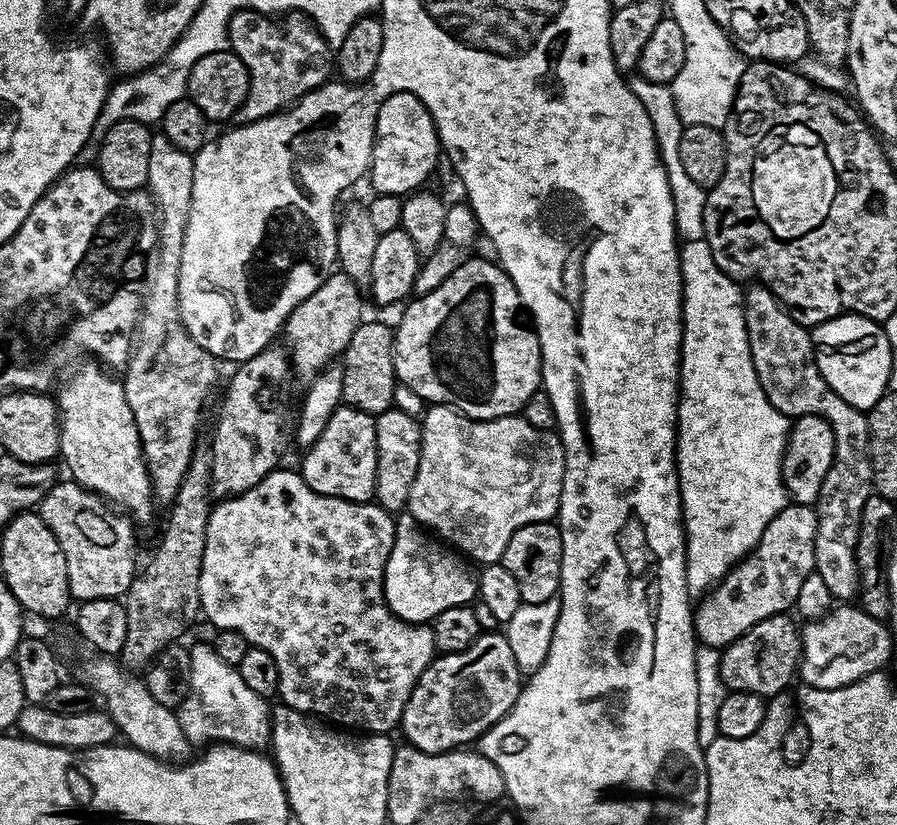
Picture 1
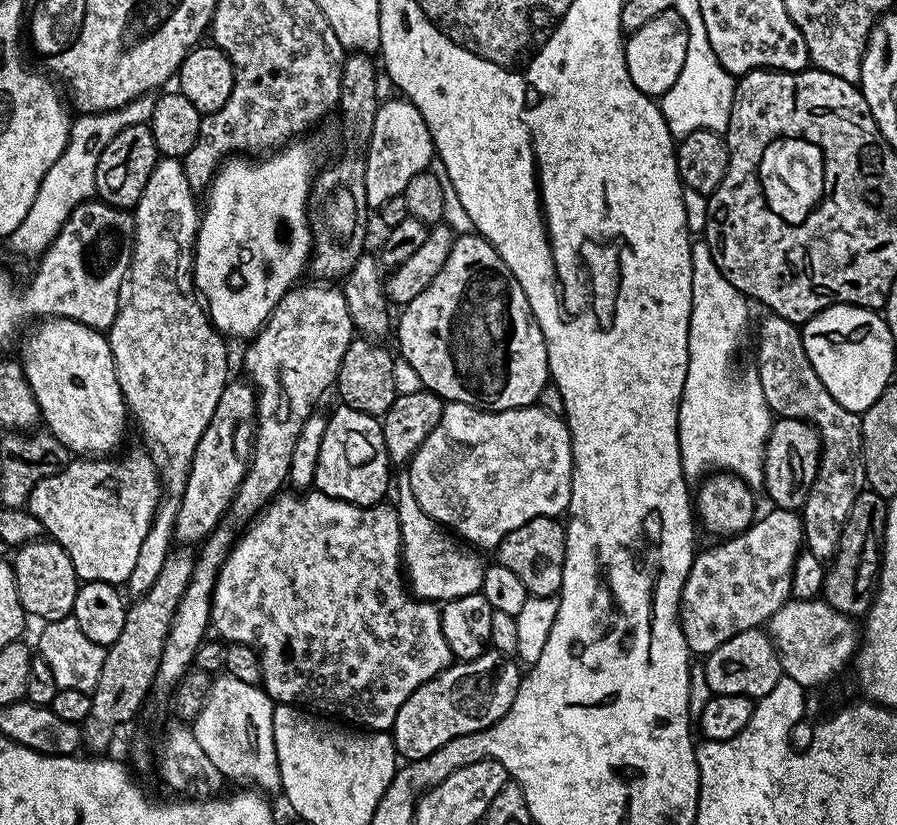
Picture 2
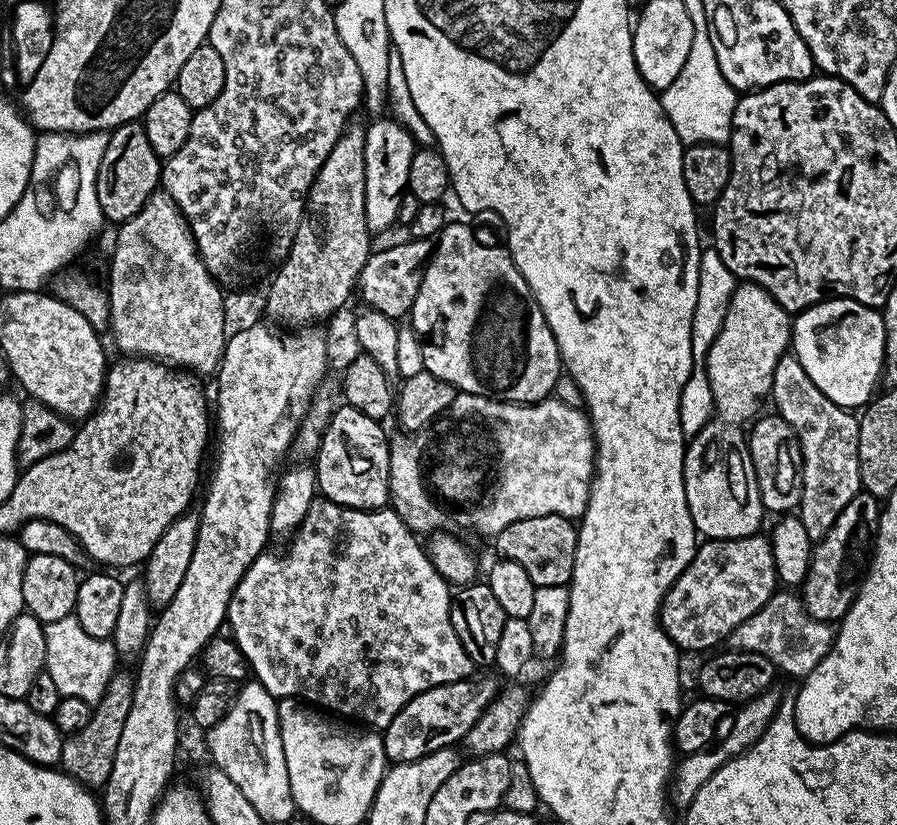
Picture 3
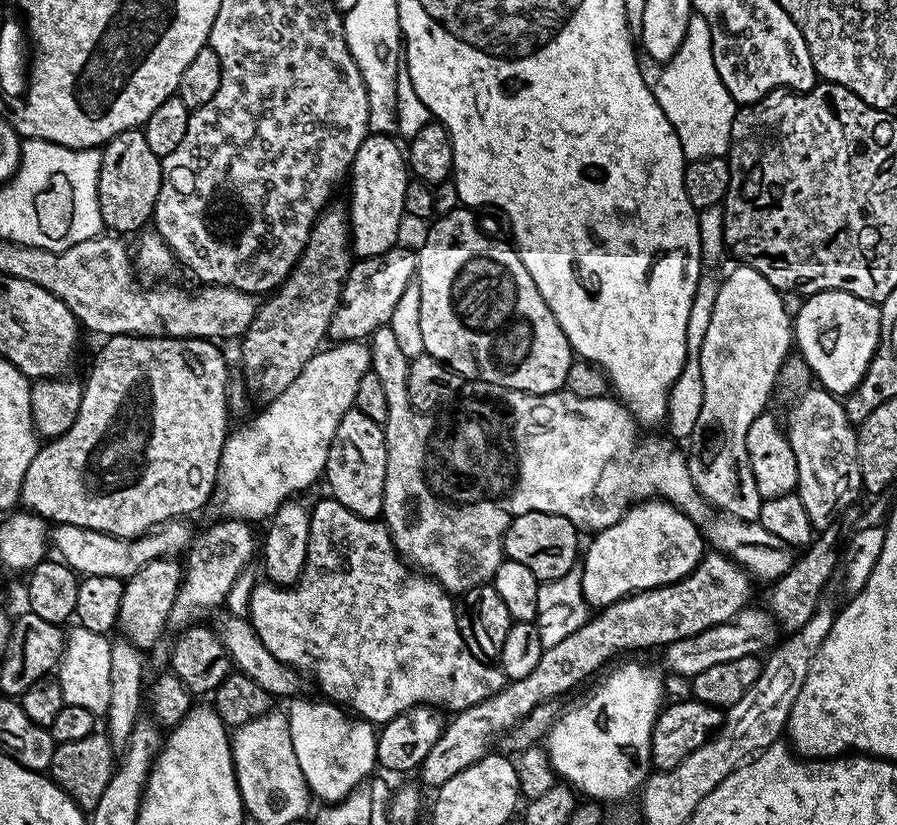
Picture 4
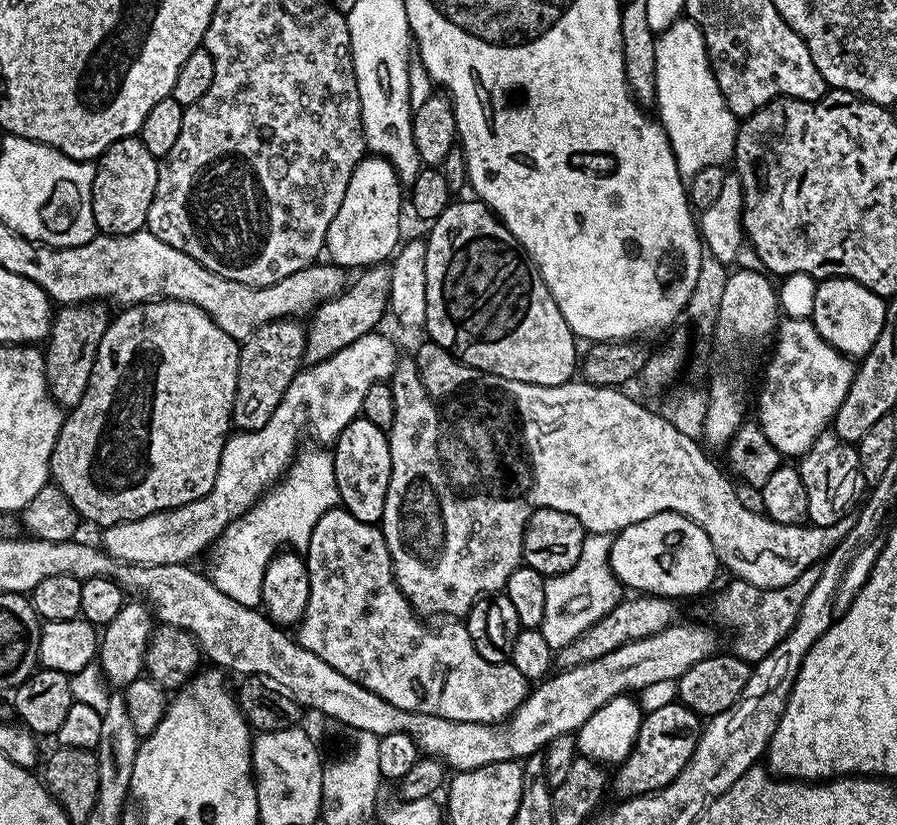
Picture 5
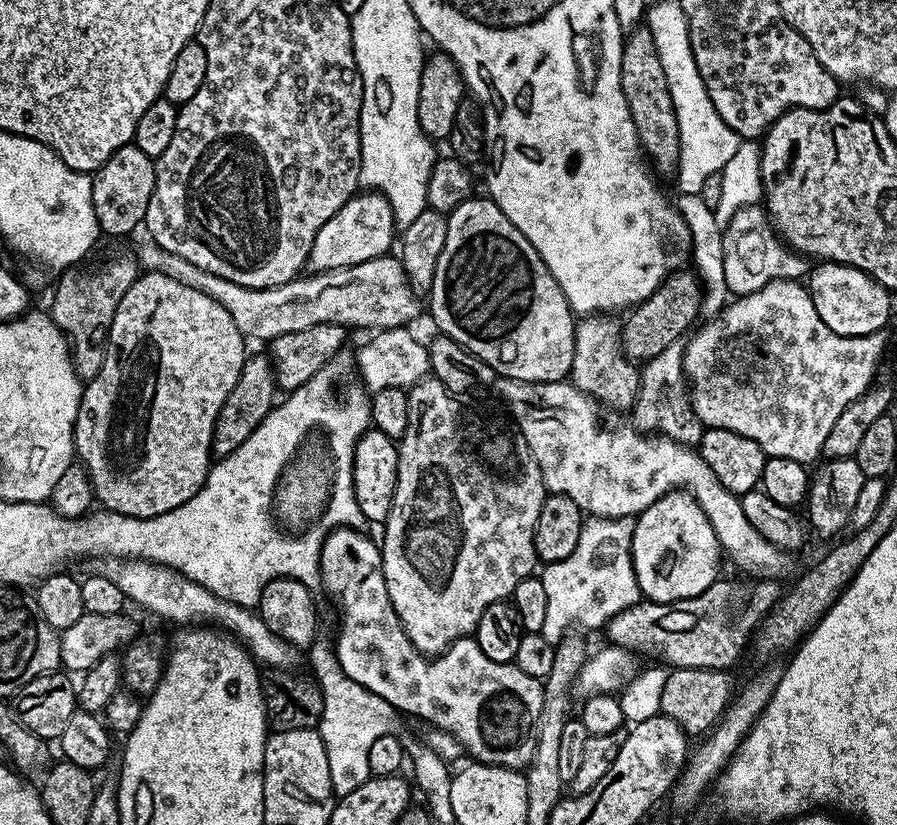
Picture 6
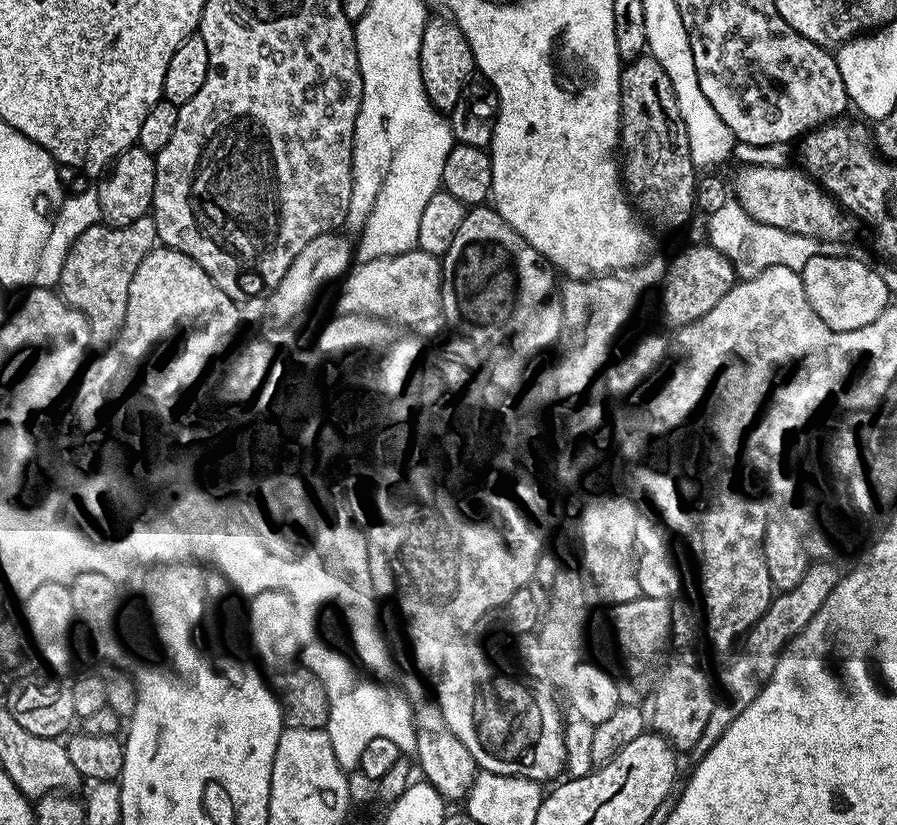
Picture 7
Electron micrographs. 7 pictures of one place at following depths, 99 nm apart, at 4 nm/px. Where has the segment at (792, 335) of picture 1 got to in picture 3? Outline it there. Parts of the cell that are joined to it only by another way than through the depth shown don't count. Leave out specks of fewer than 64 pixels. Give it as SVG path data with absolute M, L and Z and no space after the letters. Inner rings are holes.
M785 354L778 366L774 366L770 400L776 403L778 415L790 422L800 443L804 473L798 515L813 542L821 540L826 530L834 526L838 514L846 510L846 502L857 499L862 492L858 470L859 419L849 409L830 402L830 398L810 382L810 374L802 370L802 362L798 362L794 354Z

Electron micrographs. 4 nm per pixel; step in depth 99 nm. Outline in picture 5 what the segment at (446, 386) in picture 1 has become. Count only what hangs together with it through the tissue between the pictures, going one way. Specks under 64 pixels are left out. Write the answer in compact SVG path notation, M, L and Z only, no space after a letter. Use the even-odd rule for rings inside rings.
M479 198L460 200L449 203L438 219L431 221L432 233L426 236L428 250L426 252L426 314L423 327L428 328L427 339L431 343L442 346L448 352L454 353L462 363L469 364L477 373L485 372L488 376L497 376L500 380L508 380L512 384L537 384L538 386L558 386L569 383L578 372L578 352L576 356L577 337L573 336L570 326L562 318L550 290L544 285L539 272L526 259L526 253L520 247L514 234L501 221L500 217Z

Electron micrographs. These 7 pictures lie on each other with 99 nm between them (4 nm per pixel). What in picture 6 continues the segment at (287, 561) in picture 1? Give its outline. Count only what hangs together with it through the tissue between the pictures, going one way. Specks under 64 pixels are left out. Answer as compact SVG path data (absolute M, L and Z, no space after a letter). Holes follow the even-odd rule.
M337 527L333 528L320 546L320 576L323 591L328 591L330 595L336 599L336 604L340 607L340 612L344 615L344 621L340 624L340 629L336 632L336 644L334 643L334 651L338 662L342 666L345 674L354 682L358 682L358 686L362 686L367 692L373 692L378 698L382 698L397 713L409 712L412 716L417 716L420 720L429 720L429 725L435 726L448 732L454 739L460 743L461 749L465 753L468 752L473 761L482 764L493 764L494 766L502 766L503 768L514 768L517 770L527 769L532 763L535 756L535 746L537 737L537 728L539 726L539 715L542 712L543 690L544 686L541 681L530 678L530 674L522 674L522 670L518 670L515 663L503 664L502 662L494 662L490 658L486 658L486 654L482 654L482 650L478 646L475 638L465 638L456 640L454 643L447 645L443 649L441 656L436 656L433 660L427 660L423 656L421 649L410 642L410 638L404 633L404 628L400 624L400 619L396 617L392 603L390 602L390 594L386 590L386 582L384 581L384 571L382 570L382 554L380 553L381 545L376 544L368 536L363 536L363 531L357 530L355 527Z

